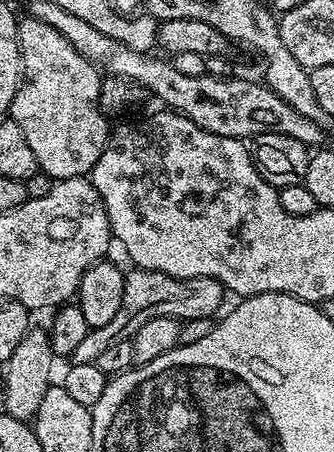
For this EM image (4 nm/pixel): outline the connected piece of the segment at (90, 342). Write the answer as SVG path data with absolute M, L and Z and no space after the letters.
M128 269L123 280L121 308L117 308L117 316L113 316L109 324L91 329L85 340L81 340L77 352L71 354L70 361L74 364L94 362L97 356L101 356L101 352L105 352L105 348L128 341L131 335L137 332L137 328L141 328L141 324L145 324L145 320L150 318L157 316L169 316L180 320L211 318L220 313L219 305L222 304L223 297L225 297L223 286L212 278L174 278L152 270Z

